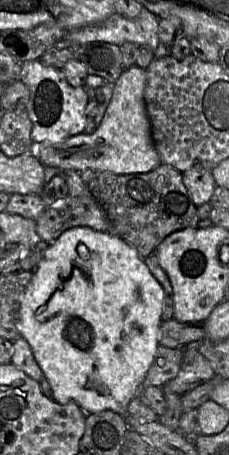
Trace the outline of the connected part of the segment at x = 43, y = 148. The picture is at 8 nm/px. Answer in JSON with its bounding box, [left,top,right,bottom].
[32,65,161,174]

